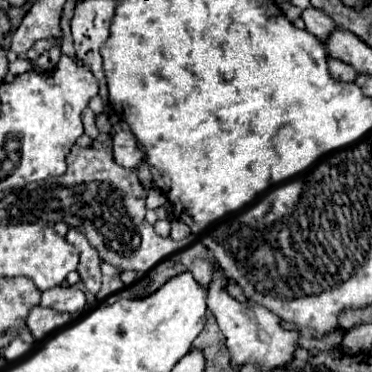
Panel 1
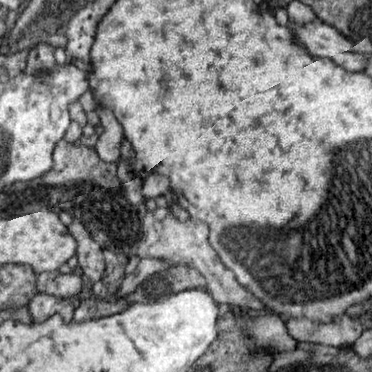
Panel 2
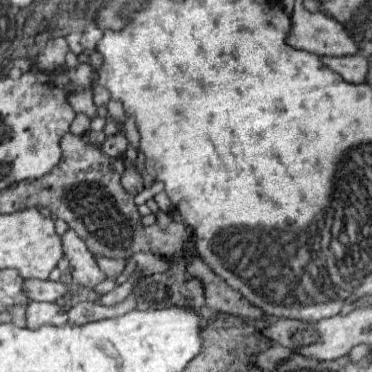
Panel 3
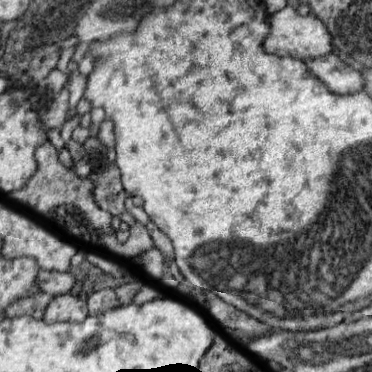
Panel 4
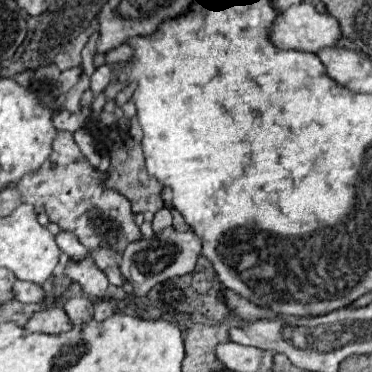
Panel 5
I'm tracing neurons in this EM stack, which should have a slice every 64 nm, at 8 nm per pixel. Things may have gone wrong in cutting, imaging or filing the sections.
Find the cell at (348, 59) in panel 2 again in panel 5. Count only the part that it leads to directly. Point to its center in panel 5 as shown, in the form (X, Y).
(351, 69)

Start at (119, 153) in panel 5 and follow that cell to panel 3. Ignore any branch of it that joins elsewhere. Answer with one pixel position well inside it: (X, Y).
(133, 181)

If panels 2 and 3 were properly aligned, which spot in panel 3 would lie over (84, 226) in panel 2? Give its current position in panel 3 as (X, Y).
(76, 231)

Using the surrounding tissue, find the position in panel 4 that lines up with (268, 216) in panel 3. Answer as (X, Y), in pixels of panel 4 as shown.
(245, 230)

